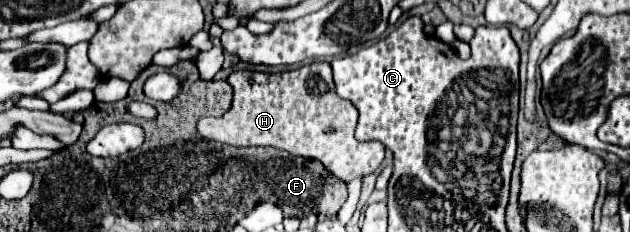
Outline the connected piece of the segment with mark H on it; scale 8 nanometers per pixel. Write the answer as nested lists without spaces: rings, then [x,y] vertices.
[[[313,61],[301,65],[297,69],[281,71],[281,73],[265,73],[265,71],[249,71],[239,69],[229,75],[229,85],[233,87],[233,105],[221,117],[203,117],[197,123],[199,135],[211,141],[235,145],[235,147],[277,147],[289,151],[291,155],[301,155],[309,159],[317,159],[325,165],[329,173],[339,177],[341,181],[351,181],[355,177],[365,177],[373,173],[381,161],[385,147],[379,141],[357,141],[355,125],[357,125],[357,109],[351,101],[339,99],[335,95],[331,65],[327,61]]]

